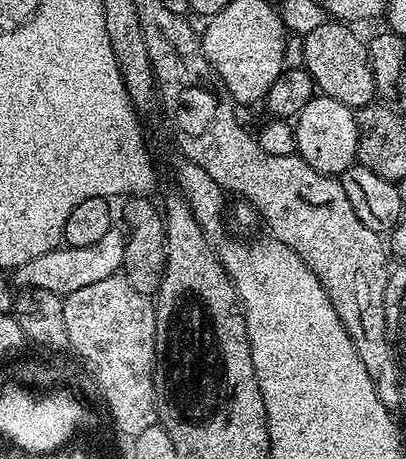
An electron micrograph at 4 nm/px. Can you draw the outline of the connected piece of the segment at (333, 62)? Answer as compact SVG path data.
M327 19L320 27L313 28L301 38L302 61L306 73L314 81L314 88L321 96L336 99L344 107L359 110L375 100L372 63L368 59L367 42L353 33L349 24Z

